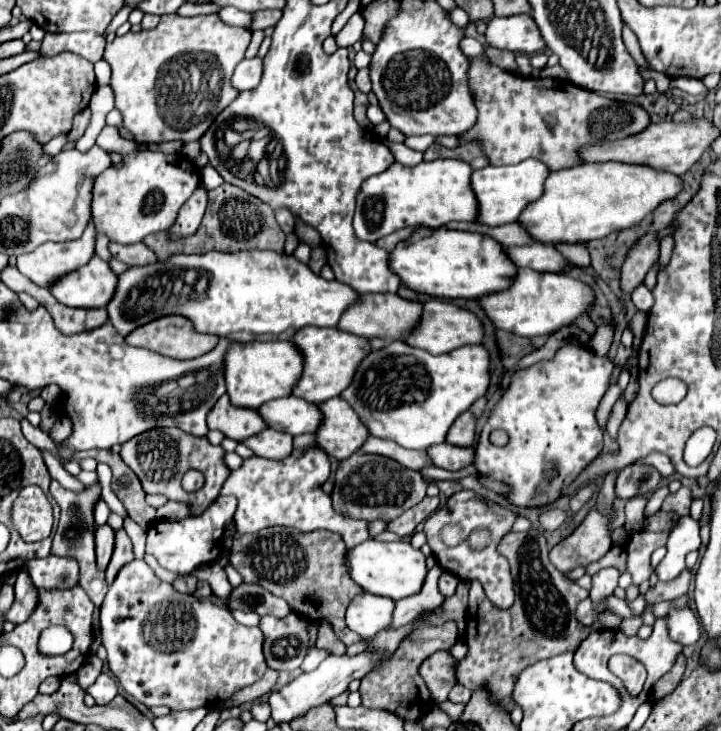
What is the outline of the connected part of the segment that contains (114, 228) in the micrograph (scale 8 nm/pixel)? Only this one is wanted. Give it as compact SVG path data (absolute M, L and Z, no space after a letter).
M104 127L96 145L122 155L122 167L104 171L94 183L92 219L96 233L106 235L112 243L142 243L150 233L166 231L174 223L178 209L200 187L200 173L184 155L164 155L150 149L142 151L138 143L124 139L116 127Z

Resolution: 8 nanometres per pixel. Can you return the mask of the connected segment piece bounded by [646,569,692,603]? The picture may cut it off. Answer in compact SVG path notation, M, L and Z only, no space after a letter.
M684 569L676 579L672 579L672 581L666 581L666 583L662 583L662 581L658 581L656 583L656 587L654 589L650 589L648 593L646 593L646 601L650 603L658 603L658 601L668 601L668 599L676 599L676 597L680 597L680 595L684 595L686 591L688 591L688 585L690 585L690 569Z

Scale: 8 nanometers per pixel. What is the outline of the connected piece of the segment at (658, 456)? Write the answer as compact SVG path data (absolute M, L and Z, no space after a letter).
M650 453L647 457L638 459L636 463L652 465L660 471L663 477L668 477L675 472L670 457L664 453Z

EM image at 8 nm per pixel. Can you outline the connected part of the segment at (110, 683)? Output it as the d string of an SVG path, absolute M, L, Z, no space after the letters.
M102 673L96 679L96 683L92 687L88 687L86 693L90 693L96 699L96 705L108 705L118 693L118 683L116 683L116 679L112 675Z

